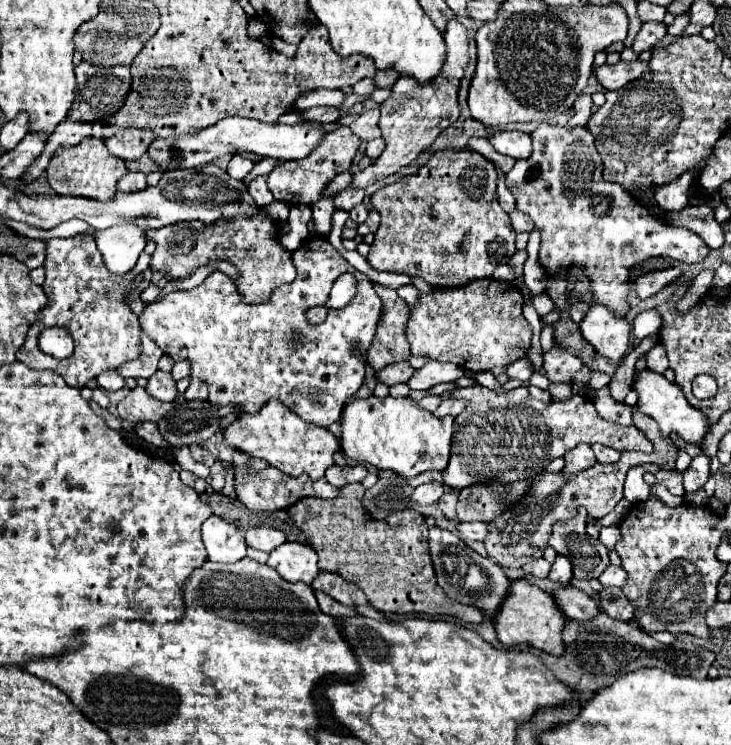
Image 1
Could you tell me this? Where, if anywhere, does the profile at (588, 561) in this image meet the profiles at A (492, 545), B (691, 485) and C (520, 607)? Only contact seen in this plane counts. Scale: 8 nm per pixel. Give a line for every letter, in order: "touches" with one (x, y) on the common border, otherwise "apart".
A: touches (566, 518)
B: apart
C: apart

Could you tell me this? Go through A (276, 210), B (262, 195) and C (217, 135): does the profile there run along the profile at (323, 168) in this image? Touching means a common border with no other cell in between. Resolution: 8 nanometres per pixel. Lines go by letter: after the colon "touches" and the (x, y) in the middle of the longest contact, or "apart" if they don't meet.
A: touches (282, 201)
B: touches (269, 189)
C: touches (309, 153)

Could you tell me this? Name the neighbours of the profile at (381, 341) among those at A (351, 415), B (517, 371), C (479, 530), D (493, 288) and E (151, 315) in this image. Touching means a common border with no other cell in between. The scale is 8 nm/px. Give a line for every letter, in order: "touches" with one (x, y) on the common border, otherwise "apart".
A: apart
B: apart
C: apart
D: touches (405, 331)
E: touches (372, 340)

